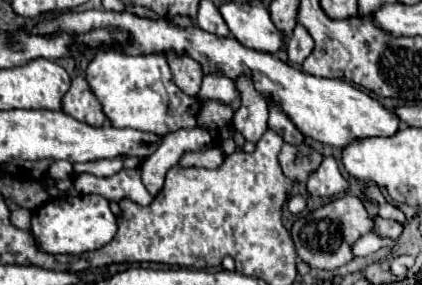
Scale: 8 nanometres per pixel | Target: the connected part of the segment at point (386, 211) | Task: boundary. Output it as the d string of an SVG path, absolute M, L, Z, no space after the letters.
M382 201L382 203L380 203L380 217L384 217L384 219L392 219L392 221L398 221L400 225L404 225L404 223L406 223L404 213L402 213L398 207L394 207L394 205L386 203L386 201Z

